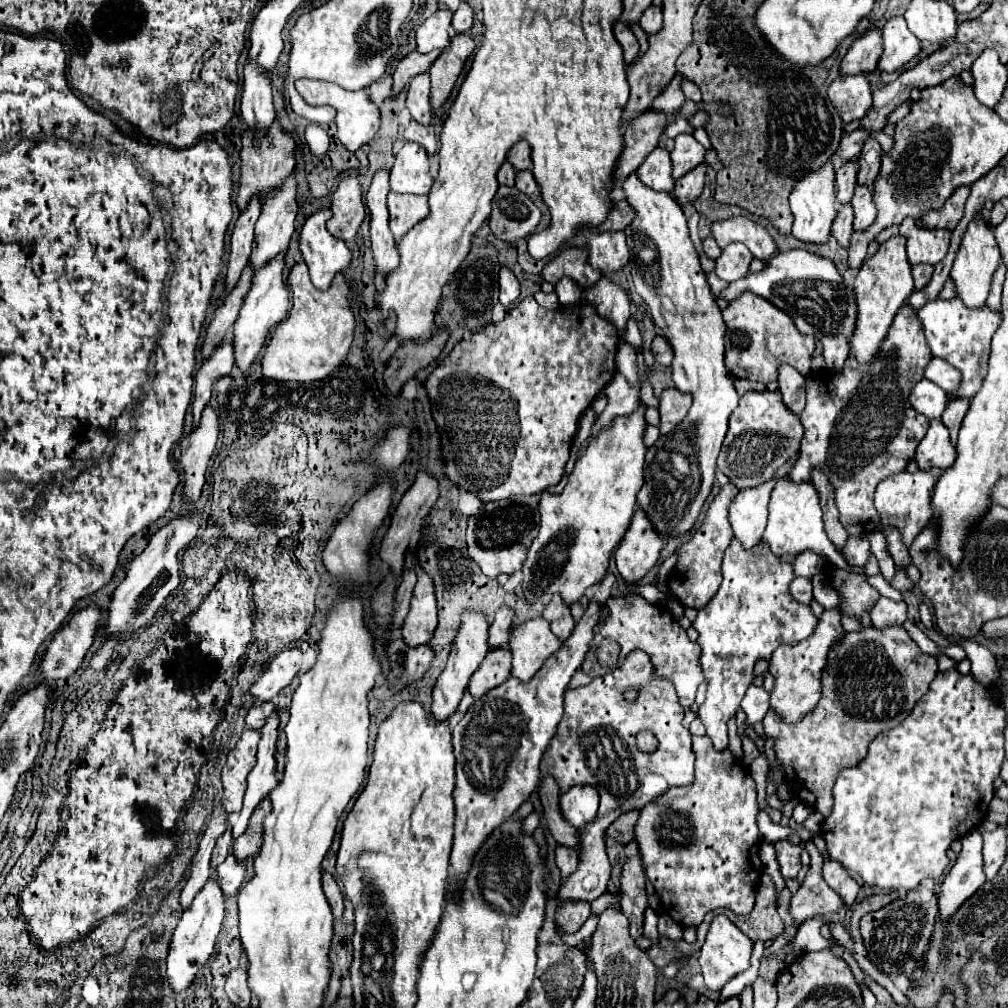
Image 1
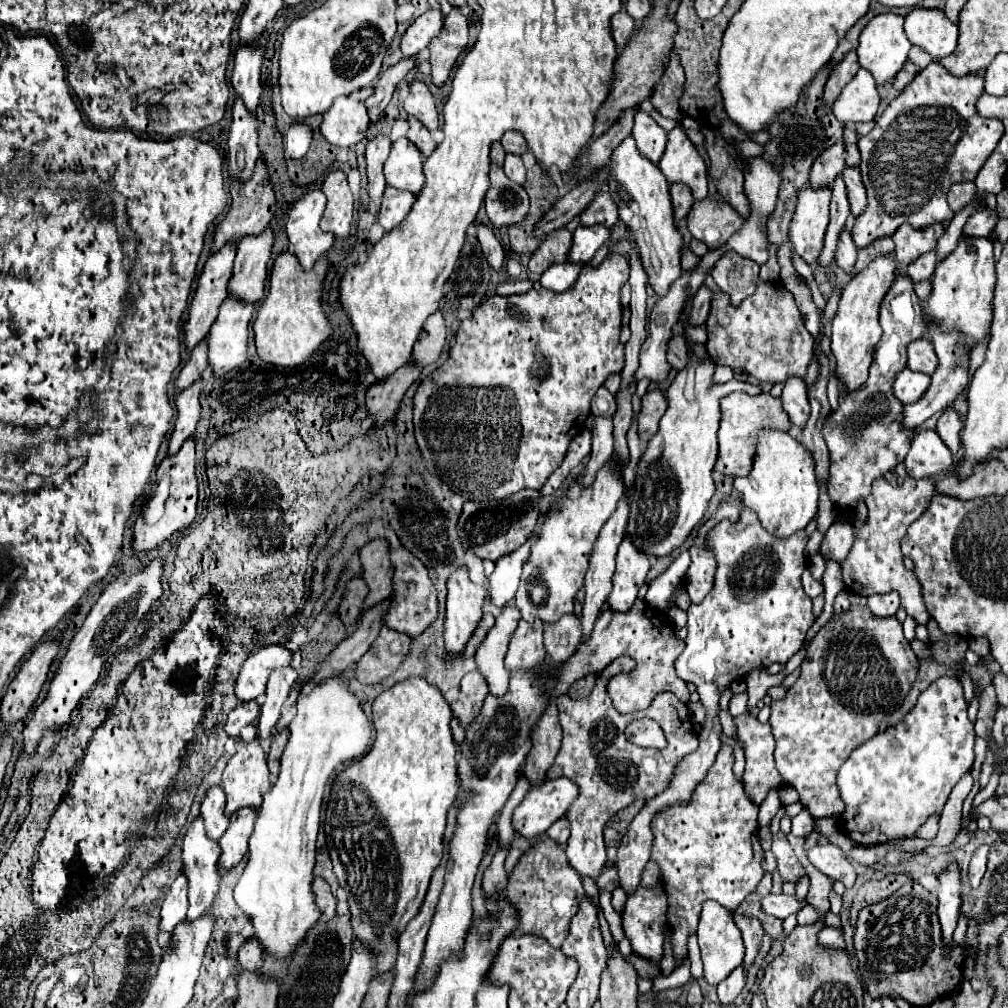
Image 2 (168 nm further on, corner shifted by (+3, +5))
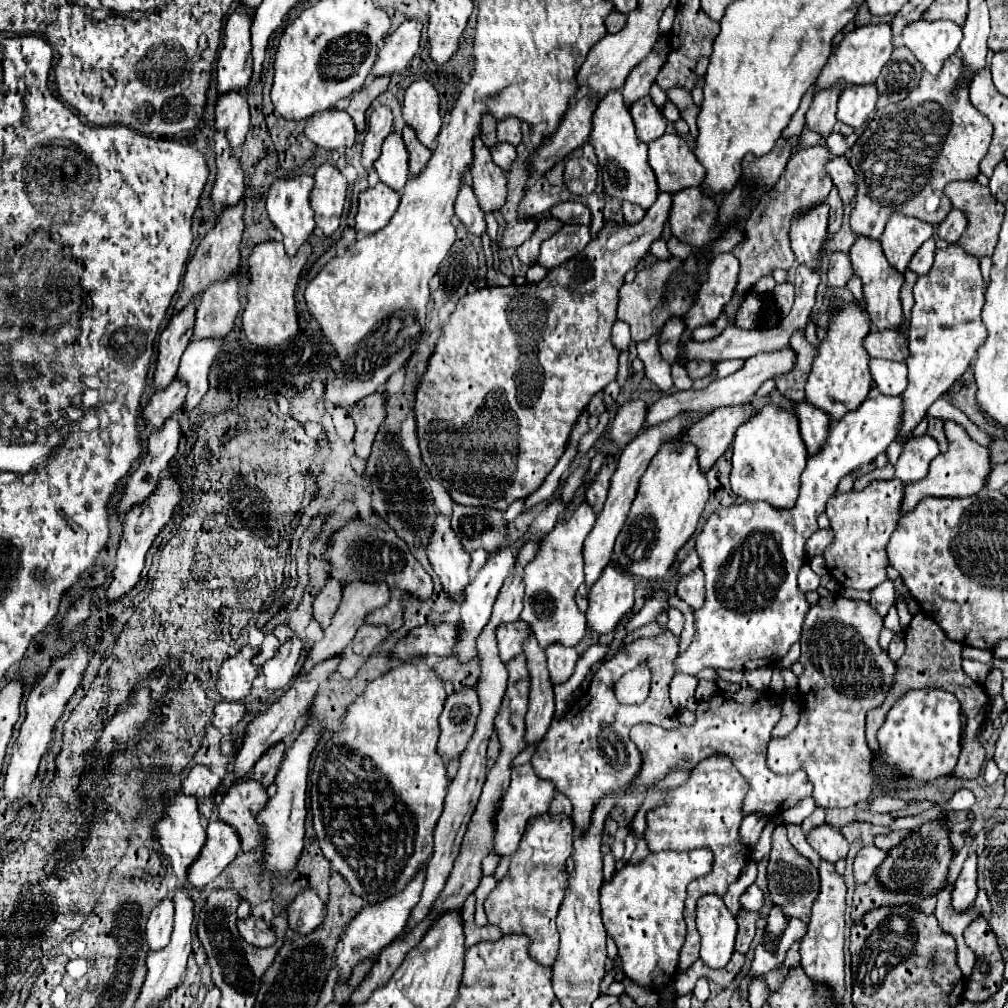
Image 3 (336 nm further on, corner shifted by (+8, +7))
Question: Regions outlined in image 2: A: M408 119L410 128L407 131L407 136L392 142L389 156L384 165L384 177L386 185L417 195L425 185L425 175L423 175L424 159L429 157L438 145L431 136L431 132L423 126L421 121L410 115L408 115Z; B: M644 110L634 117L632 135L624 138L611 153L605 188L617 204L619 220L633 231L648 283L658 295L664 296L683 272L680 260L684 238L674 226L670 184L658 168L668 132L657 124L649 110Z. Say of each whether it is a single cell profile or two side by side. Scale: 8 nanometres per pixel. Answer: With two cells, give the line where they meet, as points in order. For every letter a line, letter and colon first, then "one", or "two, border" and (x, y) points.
A: two, border (405, 137), (416, 147), (424, 158)
B: two, border (632, 135), (636, 147), (645, 157), (657, 165)

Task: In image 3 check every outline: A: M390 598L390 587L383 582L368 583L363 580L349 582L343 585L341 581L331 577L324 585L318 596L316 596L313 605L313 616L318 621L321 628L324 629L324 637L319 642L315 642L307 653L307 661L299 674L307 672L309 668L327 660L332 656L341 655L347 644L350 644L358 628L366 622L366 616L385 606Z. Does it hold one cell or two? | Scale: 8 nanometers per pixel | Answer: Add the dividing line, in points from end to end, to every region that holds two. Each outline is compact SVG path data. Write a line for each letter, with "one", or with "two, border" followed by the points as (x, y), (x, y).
A: two, border (343, 585), (341, 601), (333, 614), (331, 622), (325, 629)

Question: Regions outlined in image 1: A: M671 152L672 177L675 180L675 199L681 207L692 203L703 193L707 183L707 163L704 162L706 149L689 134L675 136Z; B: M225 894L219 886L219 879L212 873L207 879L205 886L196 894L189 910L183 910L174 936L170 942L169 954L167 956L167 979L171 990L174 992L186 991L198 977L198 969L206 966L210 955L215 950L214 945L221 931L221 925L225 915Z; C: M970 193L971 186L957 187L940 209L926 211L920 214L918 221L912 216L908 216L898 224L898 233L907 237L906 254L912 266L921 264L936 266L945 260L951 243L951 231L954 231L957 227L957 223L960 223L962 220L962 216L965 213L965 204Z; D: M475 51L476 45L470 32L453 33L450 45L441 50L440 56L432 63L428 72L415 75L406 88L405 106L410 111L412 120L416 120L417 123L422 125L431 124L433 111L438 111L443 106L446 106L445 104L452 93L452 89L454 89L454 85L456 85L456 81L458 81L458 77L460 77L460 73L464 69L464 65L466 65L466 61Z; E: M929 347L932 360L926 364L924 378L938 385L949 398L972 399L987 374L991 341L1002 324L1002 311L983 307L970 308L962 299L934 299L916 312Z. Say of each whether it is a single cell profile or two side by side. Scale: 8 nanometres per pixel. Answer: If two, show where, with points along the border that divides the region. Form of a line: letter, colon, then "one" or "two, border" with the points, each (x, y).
A: two, border (703, 162), (689, 171), (675, 180)
B: one
C: two, border (917, 222), (926, 228), (946, 228), (950, 232)
D: two, border (428, 72), (430, 78), (429, 104), (434, 110)
E: two, border (932, 356), (938, 356), (949, 362), (960, 375), (958, 387), (949, 395)

